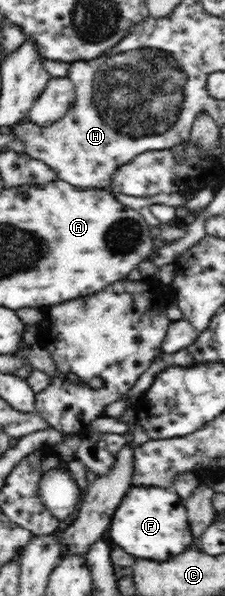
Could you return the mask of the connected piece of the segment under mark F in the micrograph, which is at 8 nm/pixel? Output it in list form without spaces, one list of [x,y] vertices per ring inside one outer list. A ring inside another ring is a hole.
[[[133,486],[115,509],[109,523],[108,535],[116,546],[134,558],[168,561],[188,549],[194,541],[183,497],[160,486]]]

